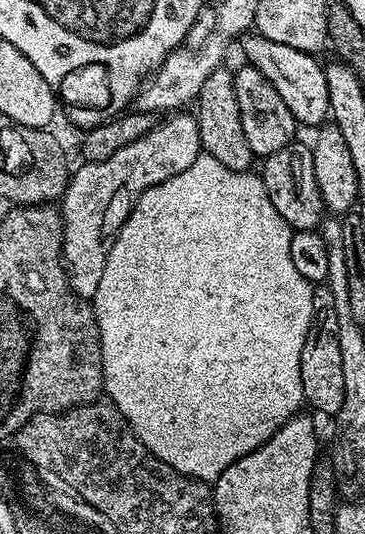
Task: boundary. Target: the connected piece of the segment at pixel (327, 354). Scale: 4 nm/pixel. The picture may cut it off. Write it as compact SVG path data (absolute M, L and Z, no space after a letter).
M326 284L314 286L314 319L304 344L304 352L300 352L300 380L302 381L302 397L311 411L319 410L322 414L334 416L340 412L344 401L343 357L340 356L340 342L337 339L336 308L333 307L332 292Z

